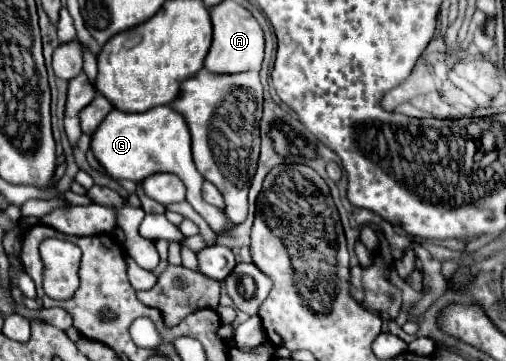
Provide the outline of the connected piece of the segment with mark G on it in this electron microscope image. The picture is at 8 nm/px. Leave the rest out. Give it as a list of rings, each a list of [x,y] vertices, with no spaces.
[[[156,106],[148,112],[122,112],[114,108],[92,134],[92,150],[98,162],[112,178],[142,182],[144,178],[158,172],[176,174],[188,188],[188,202],[208,222],[216,238],[230,234],[226,214],[220,208],[214,208],[202,200],[204,178],[200,176],[192,162],[190,132],[184,116],[176,112],[172,106]]]

